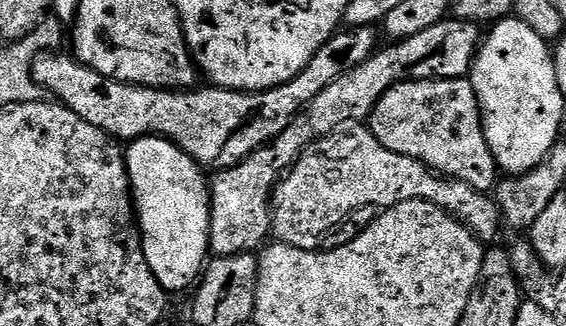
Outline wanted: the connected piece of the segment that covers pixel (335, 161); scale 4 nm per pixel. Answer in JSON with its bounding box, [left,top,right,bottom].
[270,123,504,250]

